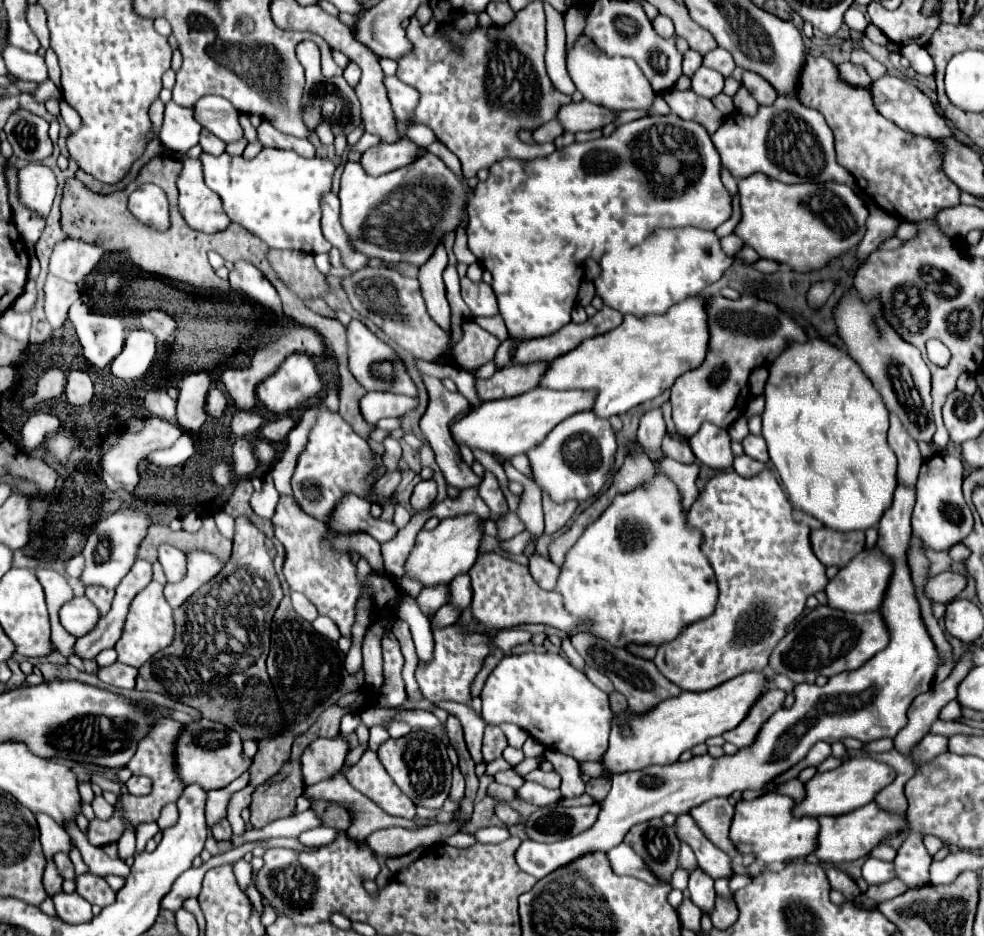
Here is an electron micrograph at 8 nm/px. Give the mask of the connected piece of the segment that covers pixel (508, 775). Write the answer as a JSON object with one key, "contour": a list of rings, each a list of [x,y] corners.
{"contour":[[[506,769],[506,771],[498,771],[496,775],[494,775],[494,781],[496,783],[504,783],[504,785],[510,785],[510,787],[514,787],[514,789],[520,789],[522,787],[522,783],[524,783],[524,779],[514,771],[514,769]]]}

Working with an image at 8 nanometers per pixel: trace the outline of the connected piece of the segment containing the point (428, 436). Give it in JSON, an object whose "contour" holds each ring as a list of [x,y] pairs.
{"contour":[[[422,375],[422,383],[426,385],[426,391],[428,391],[428,407],[426,407],[426,411],[424,411],[422,419],[420,419],[420,431],[422,431],[422,435],[424,435],[424,439],[426,439],[426,443],[428,443],[428,445],[432,447],[432,451],[436,453],[436,463],[438,463],[440,471],[444,473],[446,483],[452,485],[452,487],[456,487],[456,489],[478,487],[478,485],[480,485],[480,477],[476,477],[476,475],[472,473],[472,469],[462,461],[462,455],[460,455],[460,451],[458,451],[458,447],[456,447],[456,443],[454,443],[454,439],[452,439],[452,435],[450,435],[450,429],[448,429],[450,421],[452,421],[456,415],[460,415],[462,411],[466,411],[466,409],[470,407],[468,399],[466,399],[462,393],[452,393],[452,391],[448,391],[448,389],[440,383],[440,379],[436,379],[436,377]]]}

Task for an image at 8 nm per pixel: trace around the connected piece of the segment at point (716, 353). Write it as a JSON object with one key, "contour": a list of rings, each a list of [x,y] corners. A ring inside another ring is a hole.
{"contour":[[[742,295],[738,301],[726,297],[706,299],[708,315],[708,353],[704,363],[688,373],[680,375],[672,385],[672,421],[682,437],[692,437],[702,423],[718,425],[728,429],[748,405],[750,389],[748,375],[762,365],[770,365],[780,351],[786,347],[788,339],[798,343],[808,341],[806,329],[788,313],[784,313],[776,303],[758,299],[754,295]]]}

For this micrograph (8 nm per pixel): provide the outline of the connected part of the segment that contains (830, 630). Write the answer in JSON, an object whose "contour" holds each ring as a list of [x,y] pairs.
{"contour":[[[818,605],[808,615],[794,621],[788,629],[792,631],[788,631],[776,649],[772,649],[768,667],[774,673],[786,675],[794,683],[814,683],[820,675],[832,677],[842,671],[858,669],[864,661],[888,645],[888,631],[880,611],[854,615]]]}

